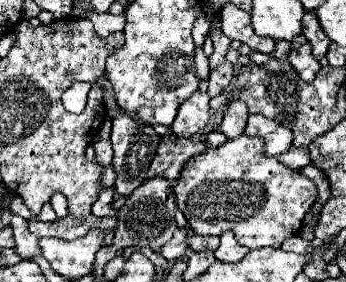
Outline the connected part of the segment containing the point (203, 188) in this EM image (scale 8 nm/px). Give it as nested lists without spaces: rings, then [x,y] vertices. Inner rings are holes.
[[[241,135],[237,139],[229,139],[227,143],[215,149],[209,147],[201,155],[195,155],[185,163],[173,191],[177,197],[177,207],[185,215],[187,225],[197,235],[221,235],[225,231],[233,231],[241,245],[249,249],[261,249],[261,247],[281,247],[285,239],[299,233],[305,213],[317,199],[317,187],[311,179],[307,179],[299,171],[281,165],[275,157],[265,157],[261,153],[261,147],[263,147],[261,137]]]

